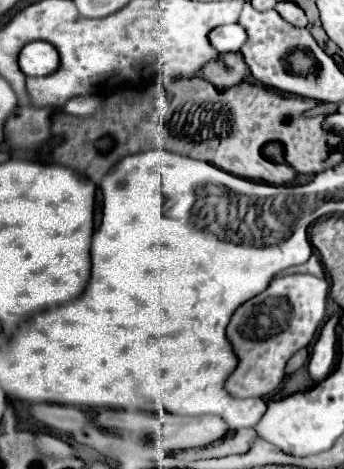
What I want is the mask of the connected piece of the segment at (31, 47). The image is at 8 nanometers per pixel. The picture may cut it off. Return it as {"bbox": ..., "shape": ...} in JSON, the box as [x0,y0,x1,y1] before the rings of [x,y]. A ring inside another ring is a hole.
{"bbox":[18,42,60,76],"shape":[[[30,42],[22,48],[18,64],[26,76],[48,76],[58,68],[60,58],[52,44]]]}

